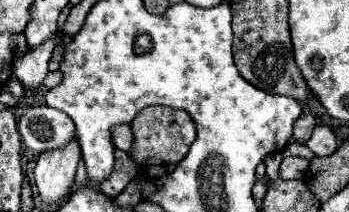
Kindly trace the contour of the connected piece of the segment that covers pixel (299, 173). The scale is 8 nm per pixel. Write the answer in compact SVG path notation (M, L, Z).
M287 156L287 158L283 158L283 162L281 162L279 174L281 174L281 178L285 178L285 180L303 178L307 166L309 166L309 160L307 160L307 158L301 158L301 156Z

